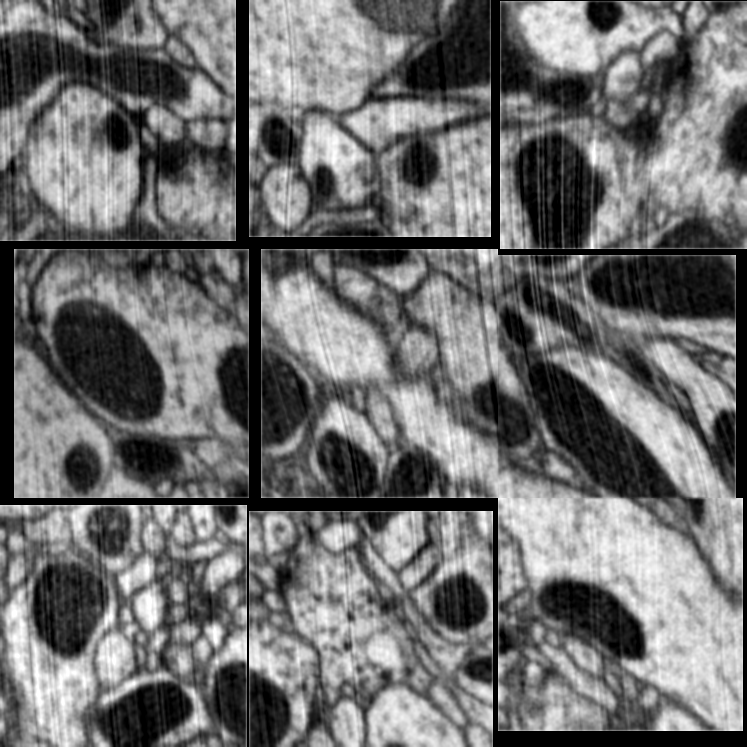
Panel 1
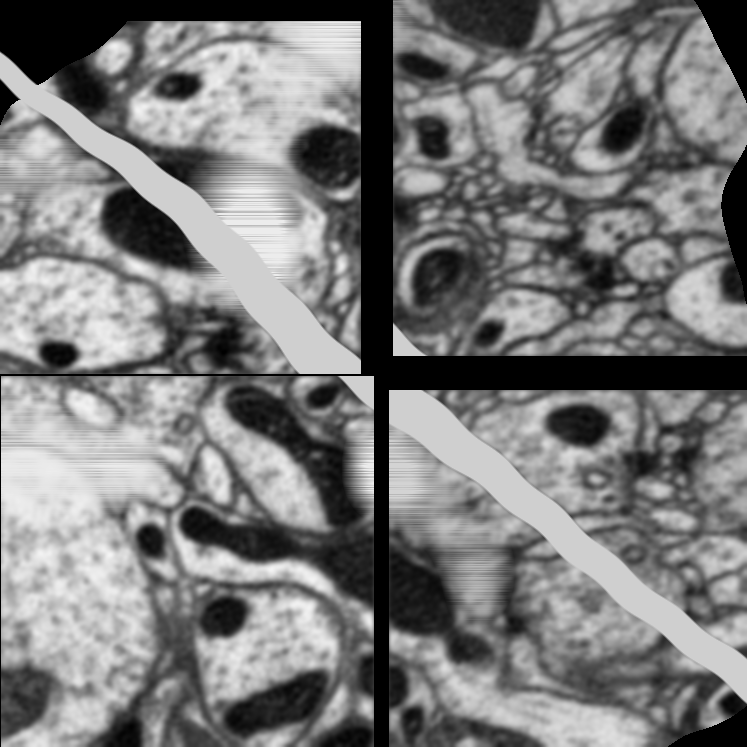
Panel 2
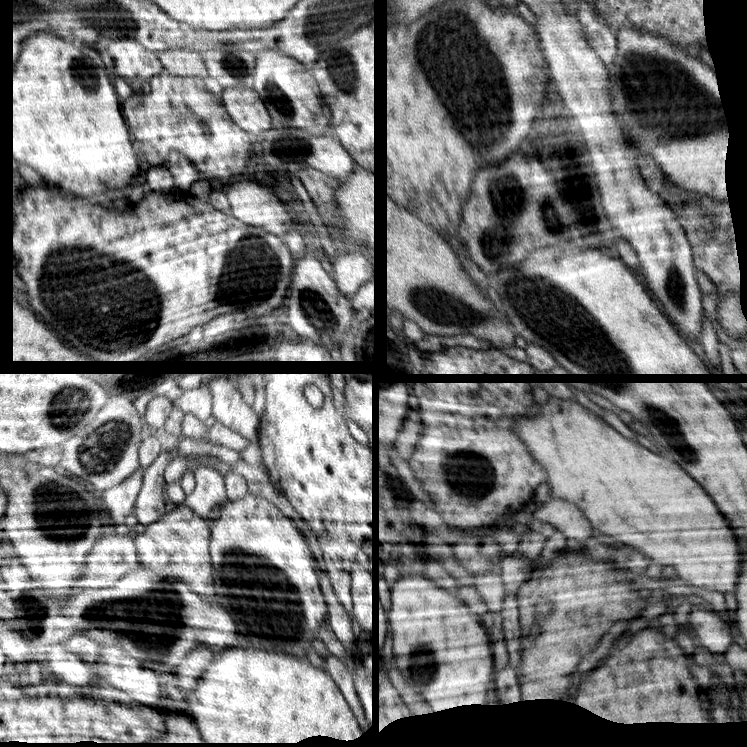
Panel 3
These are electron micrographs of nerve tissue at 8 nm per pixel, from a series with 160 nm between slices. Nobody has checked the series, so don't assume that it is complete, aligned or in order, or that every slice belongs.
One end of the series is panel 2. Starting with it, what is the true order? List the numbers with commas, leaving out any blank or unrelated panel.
2, 3, 1

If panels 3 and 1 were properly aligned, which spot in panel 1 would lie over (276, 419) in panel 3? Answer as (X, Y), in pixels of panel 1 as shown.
(295, 567)

